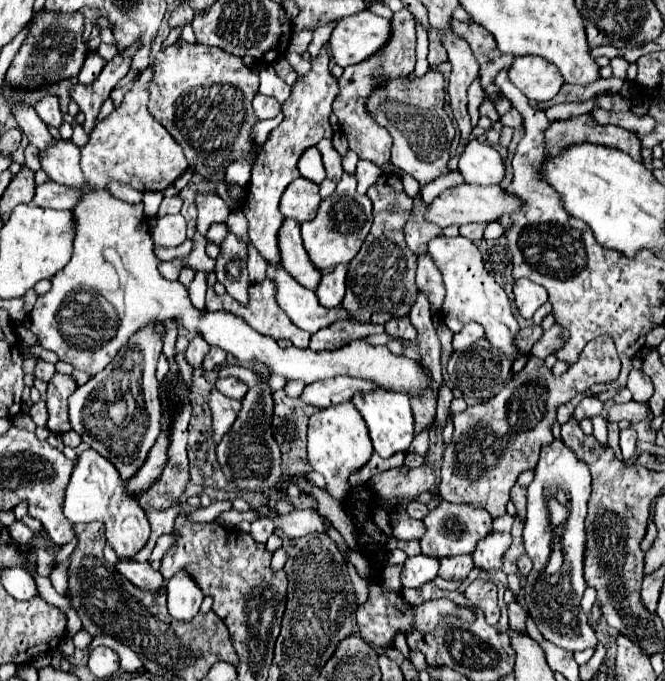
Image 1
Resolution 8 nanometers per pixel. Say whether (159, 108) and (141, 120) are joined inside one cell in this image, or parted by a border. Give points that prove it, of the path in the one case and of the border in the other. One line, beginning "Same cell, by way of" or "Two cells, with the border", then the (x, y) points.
Two cells, with the border (150, 83), (146, 84), (146, 90), (149, 94), (147, 109), (171, 134)

